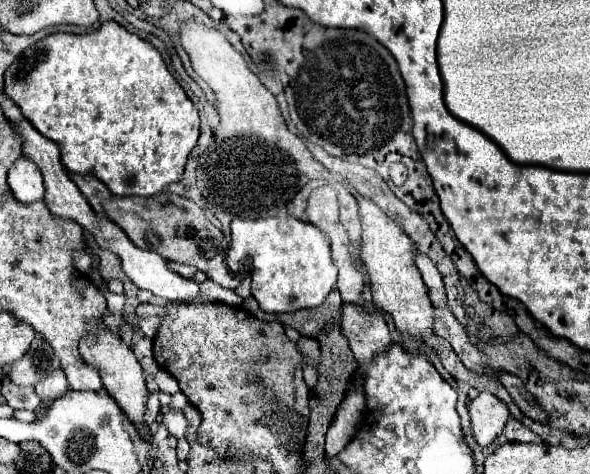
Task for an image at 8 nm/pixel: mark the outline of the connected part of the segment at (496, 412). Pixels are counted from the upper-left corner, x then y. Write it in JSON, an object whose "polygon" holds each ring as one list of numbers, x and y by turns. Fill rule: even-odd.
{"polygon":[[480,392,468,404,468,412,470,412,472,436,480,446,492,444,510,418,508,408,490,392]]}

